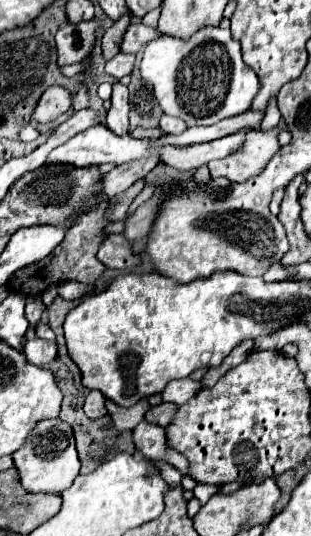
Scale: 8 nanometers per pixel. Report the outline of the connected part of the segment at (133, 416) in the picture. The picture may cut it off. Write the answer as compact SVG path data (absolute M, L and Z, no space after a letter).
M142 399L142 401L138 401L136 405L124 409L124 407L118 407L116 403L108 401L106 407L108 407L110 417L112 417L112 421L114 421L114 427L116 427L118 431L132 431L132 429L144 419L146 411L150 409L150 403L148 403L148 399Z

